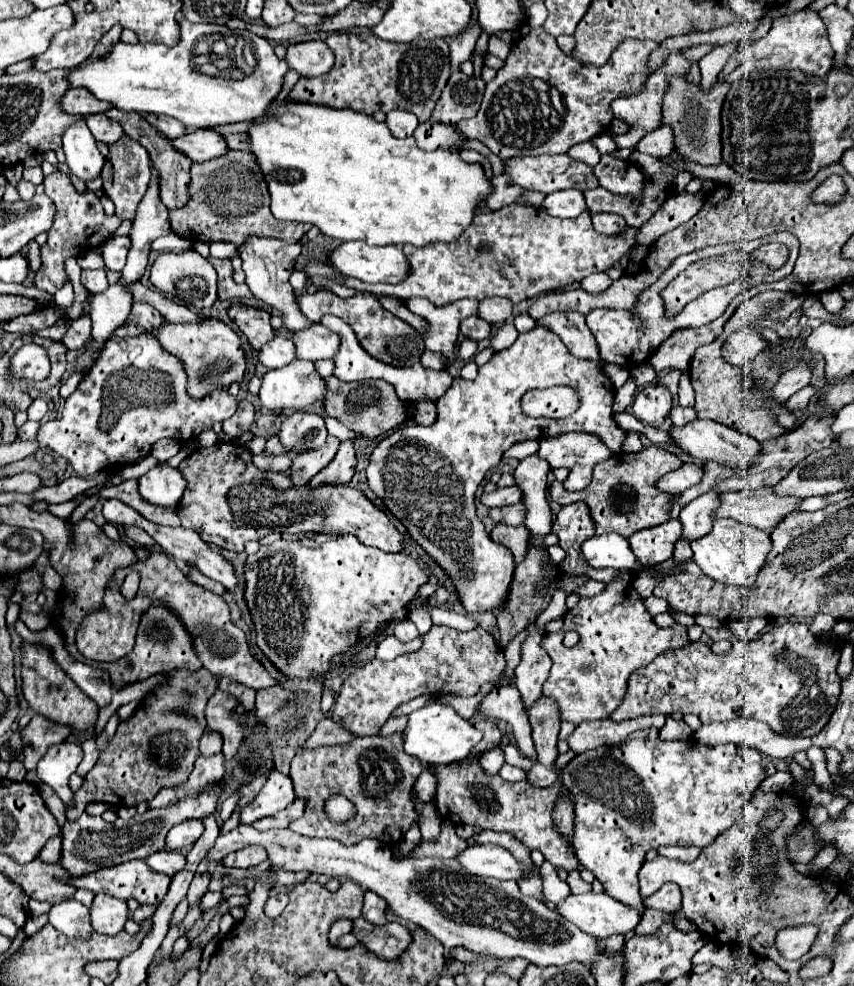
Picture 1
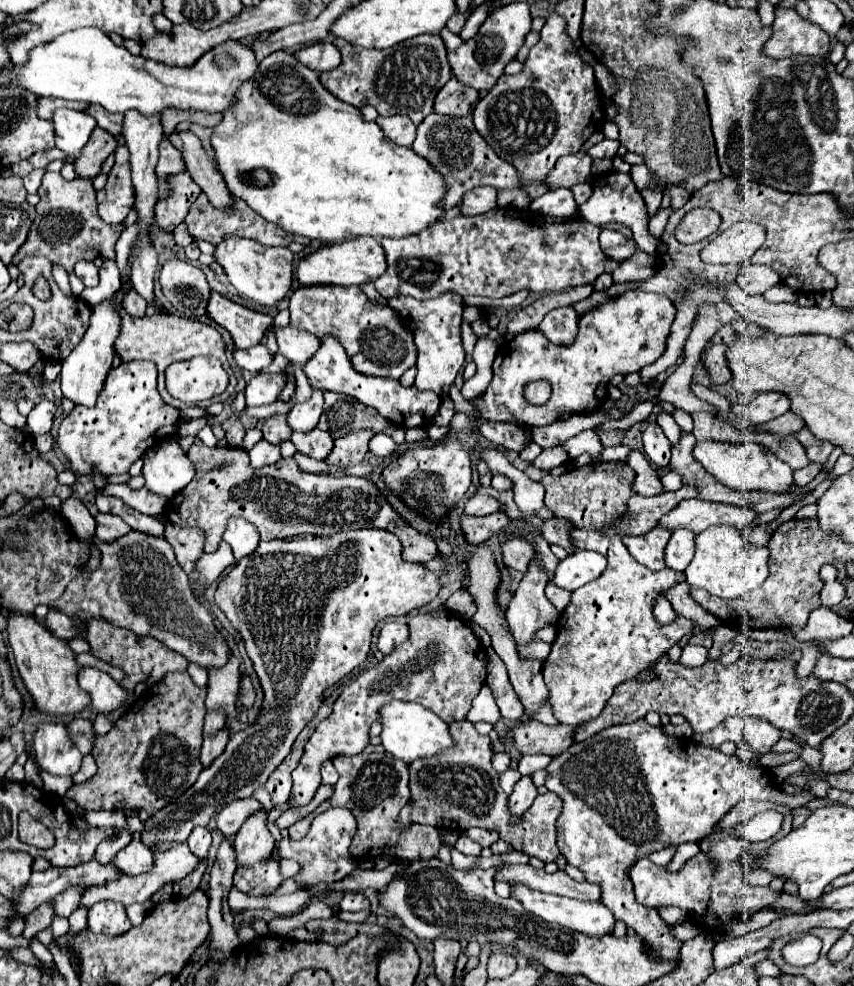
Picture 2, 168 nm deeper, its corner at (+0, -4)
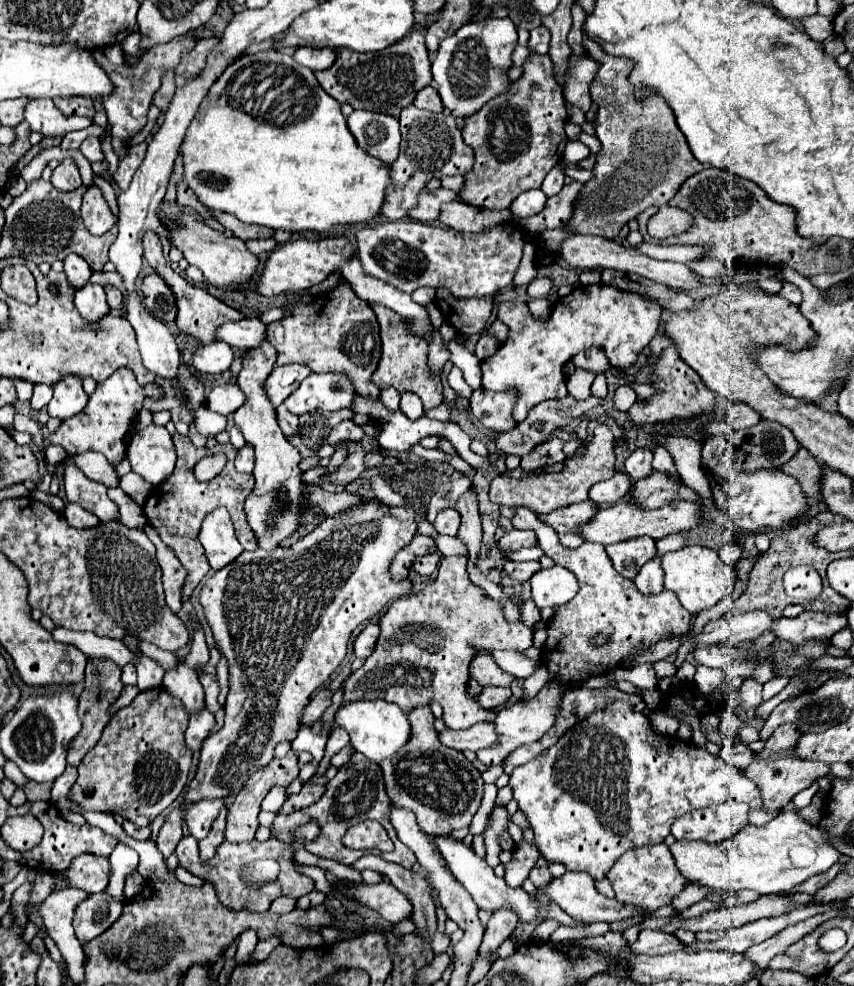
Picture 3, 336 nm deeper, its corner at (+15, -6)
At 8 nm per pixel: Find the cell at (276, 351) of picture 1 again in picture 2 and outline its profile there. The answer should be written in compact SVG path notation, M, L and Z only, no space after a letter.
M255 345L251 349L239 349L235 351L235 361L241 369L247 369L251 373L259 373L263 369L267 369L273 363L273 355L269 353L269 349L265 345Z

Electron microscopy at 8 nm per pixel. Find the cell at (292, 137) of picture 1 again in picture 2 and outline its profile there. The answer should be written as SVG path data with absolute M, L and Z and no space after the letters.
M275 51L263 61L263 75L259 65L259 71L239 89L237 105L223 113L223 121L215 127L211 139L219 171L231 195L245 199L255 213L279 223L287 233L319 239L321 243L363 235L375 239L409 237L445 217L441 201L447 193L447 183L427 159L415 155L411 147L399 147L383 137L377 123L365 121L359 109L327 93L319 85L315 71L311 71L311 85L309 67L297 63L291 53Z

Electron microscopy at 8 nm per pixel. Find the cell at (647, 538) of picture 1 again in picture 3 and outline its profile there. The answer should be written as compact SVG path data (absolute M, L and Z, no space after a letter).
M640 537L640 539L628 539L628 541L608 545L606 553L620 575L624 575L626 579L634 579L640 567L656 555L656 545L654 539Z

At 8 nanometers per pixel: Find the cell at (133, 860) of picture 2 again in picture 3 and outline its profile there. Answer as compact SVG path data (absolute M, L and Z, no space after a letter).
M78 855L76 859L72 859L70 867L62 875L70 887L76 887L92 895L106 889L110 877L110 865L106 857Z

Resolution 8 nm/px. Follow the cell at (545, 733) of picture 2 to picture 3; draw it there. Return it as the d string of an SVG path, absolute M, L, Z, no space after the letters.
M476 723L476 727L468 727L462 731L444 729L438 735L440 735L440 743L446 743L446 747L456 751L466 751L466 749L478 751L496 743L494 723Z

